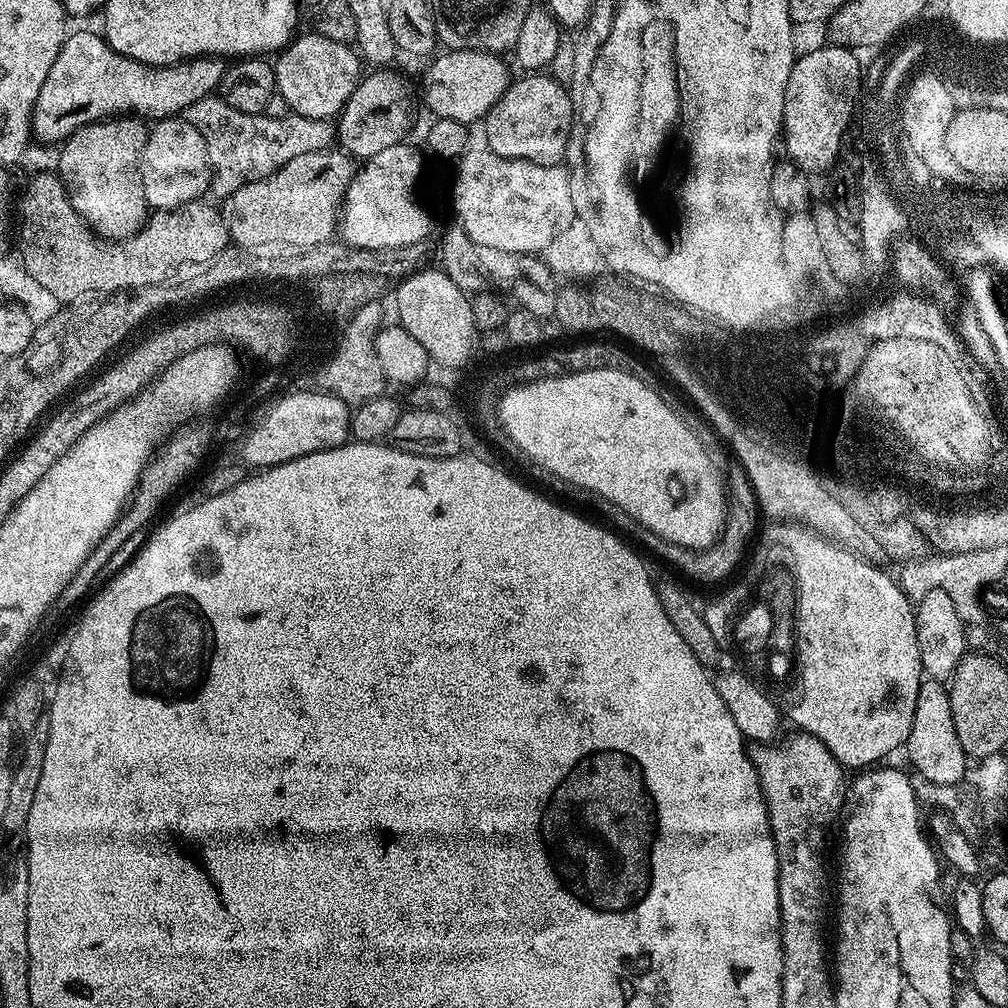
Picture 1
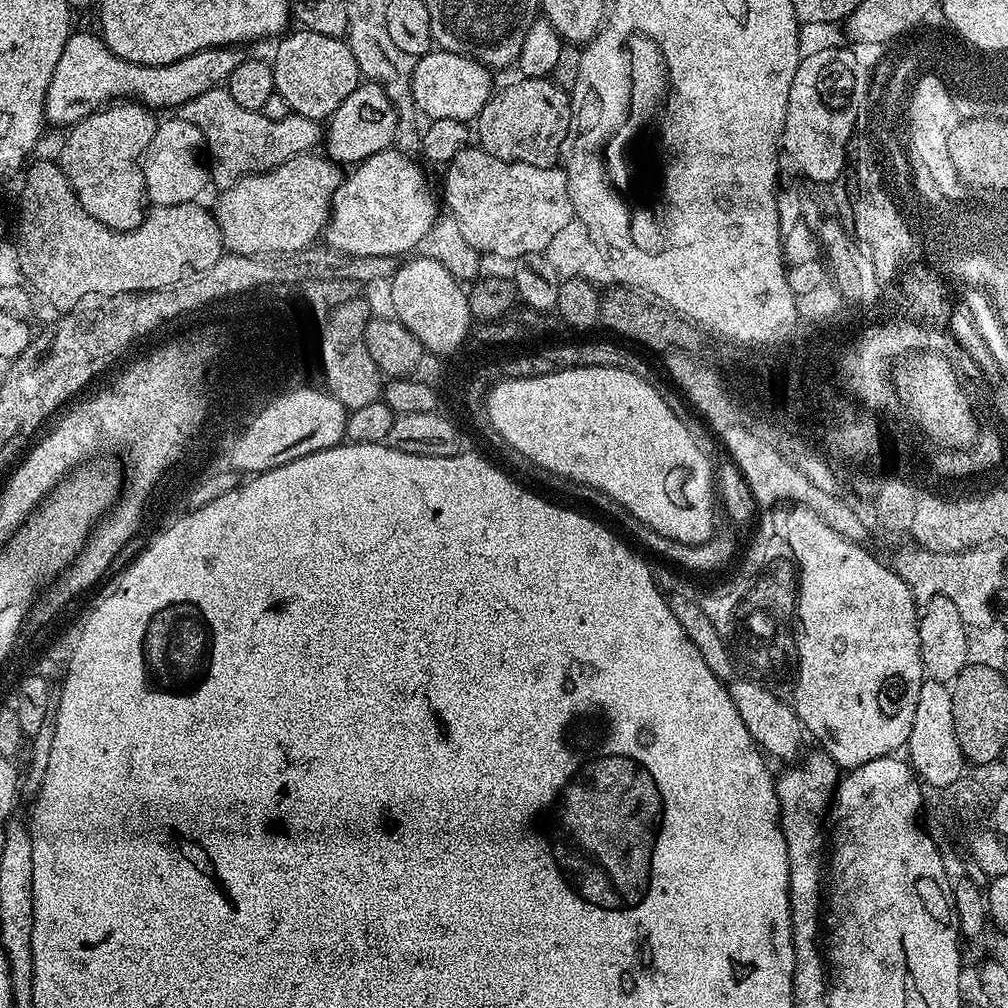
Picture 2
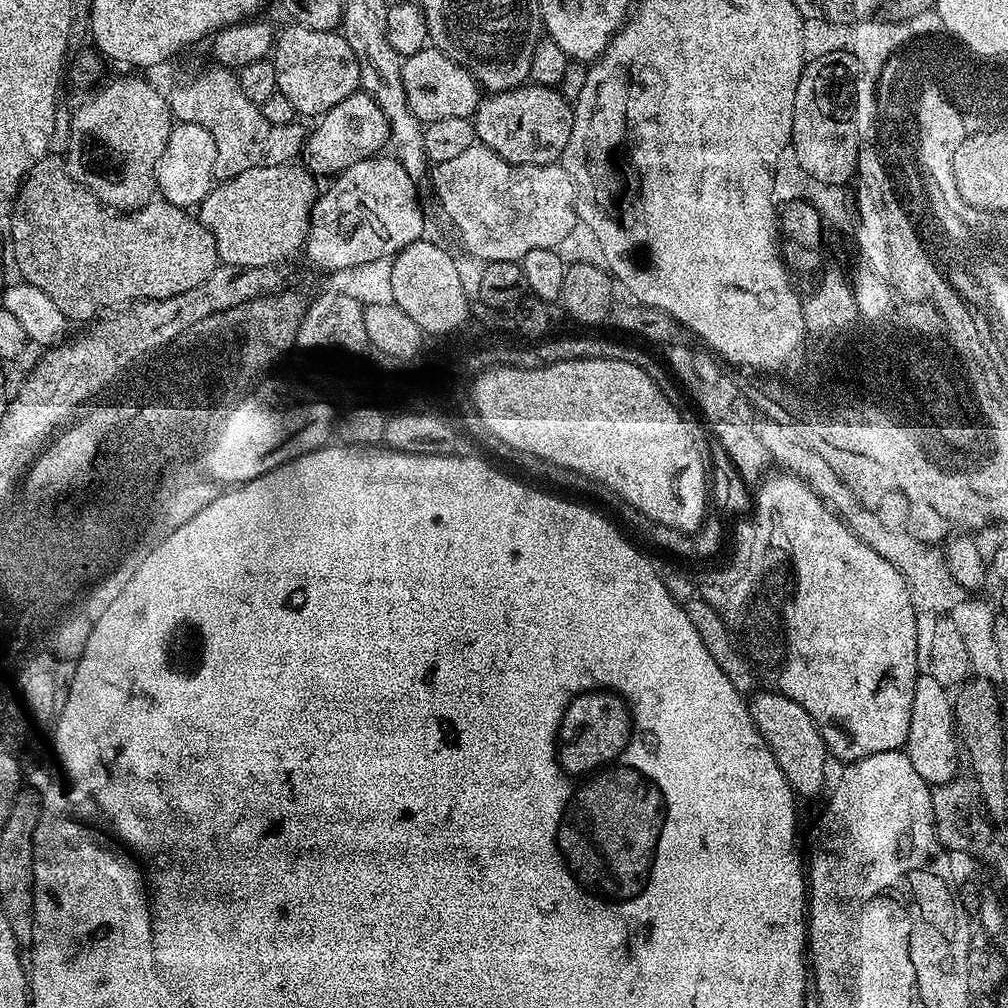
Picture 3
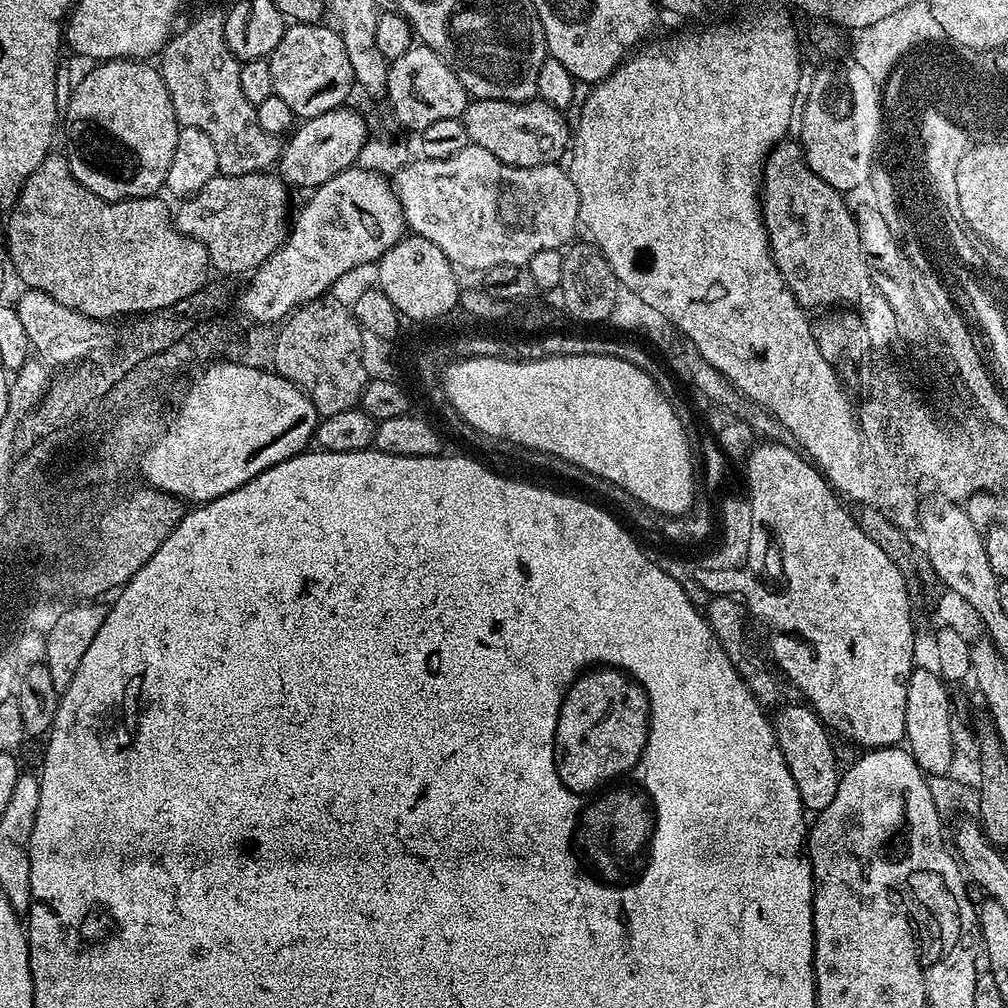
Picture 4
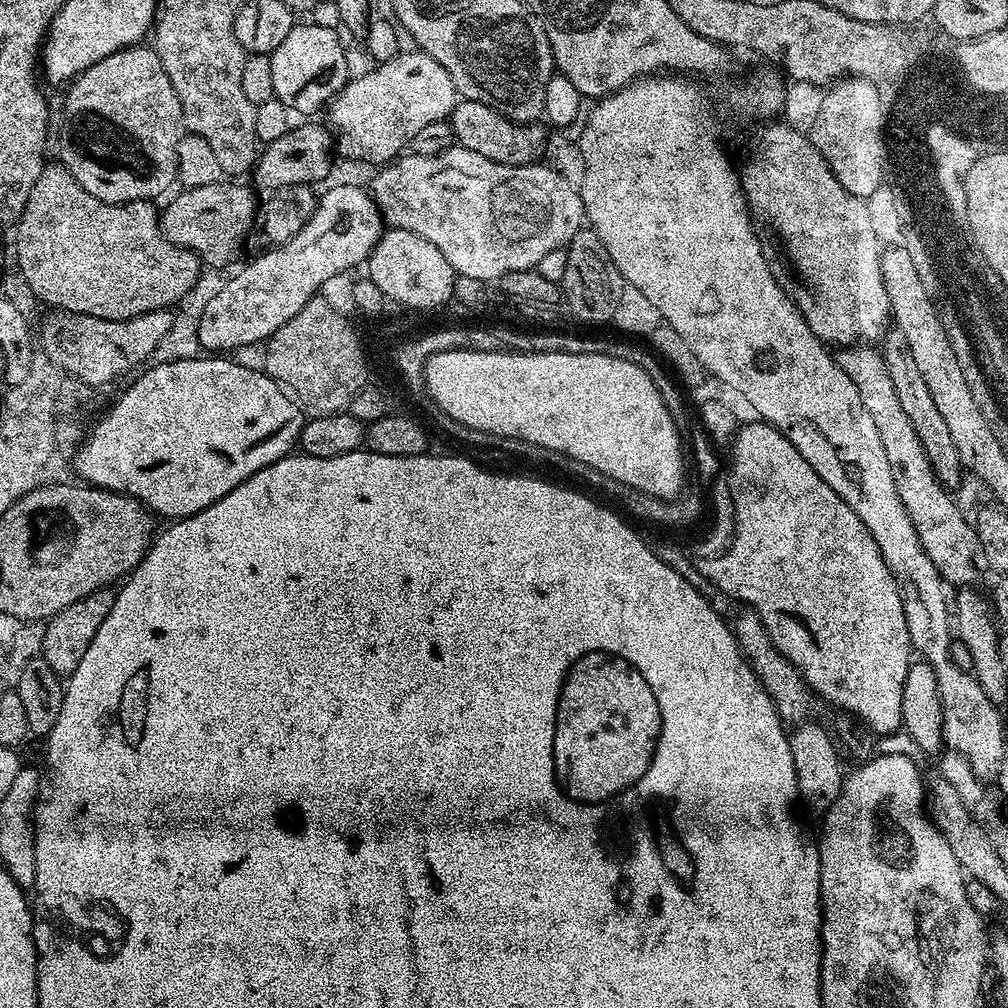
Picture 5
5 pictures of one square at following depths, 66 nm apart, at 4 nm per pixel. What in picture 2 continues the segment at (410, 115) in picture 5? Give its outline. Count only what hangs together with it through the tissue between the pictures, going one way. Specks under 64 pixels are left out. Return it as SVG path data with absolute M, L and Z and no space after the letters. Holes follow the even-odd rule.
M433 50L419 57L412 65L413 102L431 120L450 118L472 122L479 116L482 106L486 106L486 102L492 97L492 76L493 69L473 60L471 56Z

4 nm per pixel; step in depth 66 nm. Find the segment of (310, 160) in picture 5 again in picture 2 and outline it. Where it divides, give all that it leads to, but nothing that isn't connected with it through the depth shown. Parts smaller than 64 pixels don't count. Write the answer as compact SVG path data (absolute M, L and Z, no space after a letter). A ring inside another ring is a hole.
M361 83L360 87L354 90L354 94L350 94L350 98L346 98L342 106L338 106L338 110L327 121L327 155L341 166L355 166L361 160L393 147L396 138L396 124L395 107L380 84Z

